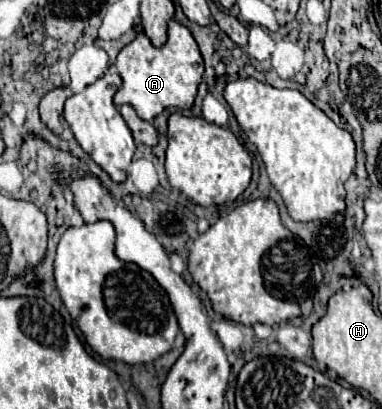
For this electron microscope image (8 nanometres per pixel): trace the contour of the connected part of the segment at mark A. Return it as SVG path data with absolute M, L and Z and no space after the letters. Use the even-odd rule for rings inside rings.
M171 21L169 37L163 47L159 49L153 47L151 41L141 33L133 43L121 49L115 69L123 79L121 89L115 93L115 105L121 107L129 103L135 107L137 115L143 121L153 121L153 117L167 107L179 107L179 109L193 107L197 87L203 77L203 57L191 31Z

